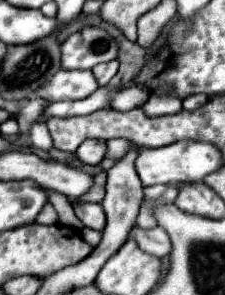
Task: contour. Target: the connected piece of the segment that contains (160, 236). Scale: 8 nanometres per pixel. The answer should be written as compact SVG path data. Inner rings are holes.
M137 225L131 231L131 237L139 243L139 247L155 257L167 257L171 253L171 239L161 227L153 227L149 231L139 229Z

